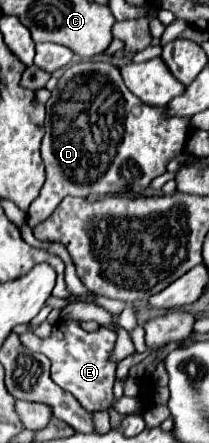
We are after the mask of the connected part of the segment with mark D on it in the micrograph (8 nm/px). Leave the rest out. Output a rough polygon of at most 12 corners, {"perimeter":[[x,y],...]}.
{"perimeter":[[160,44],[120,68],[78,62],[46,102],[46,182],[142,194],[184,152],[186,86]]}

